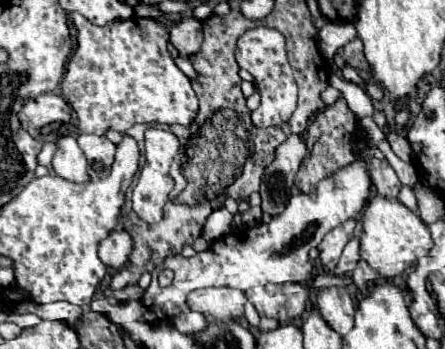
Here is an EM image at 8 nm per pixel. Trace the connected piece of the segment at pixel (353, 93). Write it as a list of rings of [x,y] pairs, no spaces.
[[[332,75],[330,77],[330,85],[340,89],[344,99],[348,101],[348,107],[350,111],[358,117],[358,119],[364,119],[364,117],[374,117],[376,109],[372,105],[372,99],[370,95],[356,83],[350,83],[350,81],[342,81],[338,75]]]

